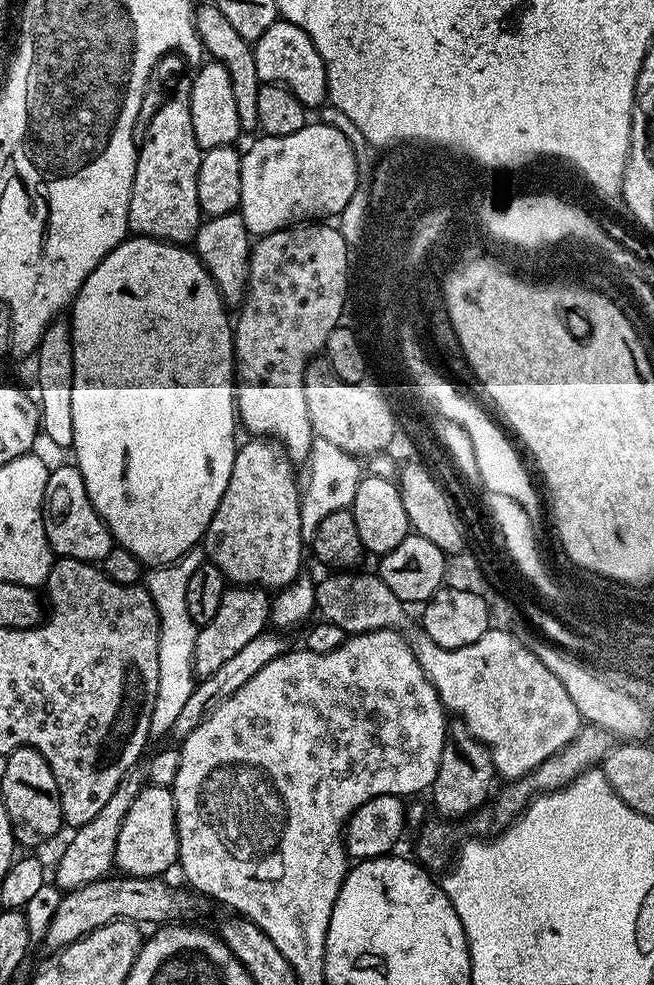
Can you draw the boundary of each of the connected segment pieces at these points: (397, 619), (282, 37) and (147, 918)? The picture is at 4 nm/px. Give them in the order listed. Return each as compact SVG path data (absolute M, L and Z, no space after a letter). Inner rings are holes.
M336 570L325 578L321 584L315 585L316 606L315 611L334 626L342 626L346 634L357 632L373 632L383 628L401 627L404 620L405 601L396 597L394 590L380 580L379 575L367 576L358 570Z
M277 18L254 42L252 48L254 66L258 66L258 78L265 84L280 84L286 90L293 92L305 106L320 106L325 103L328 95L328 79L322 58L310 42L310 38L298 26L290 21Z
M129 876L112 880L105 878L98 882L90 882L81 888L74 888L63 893L64 896L56 904L52 912L52 921L44 932L44 944L49 953L55 954L67 944L90 934L95 928L106 926L115 920L130 920L141 926L163 926L169 922L180 922L192 918L196 908L206 904L205 897L193 895L187 887L175 888L167 884L167 879L155 876Z

